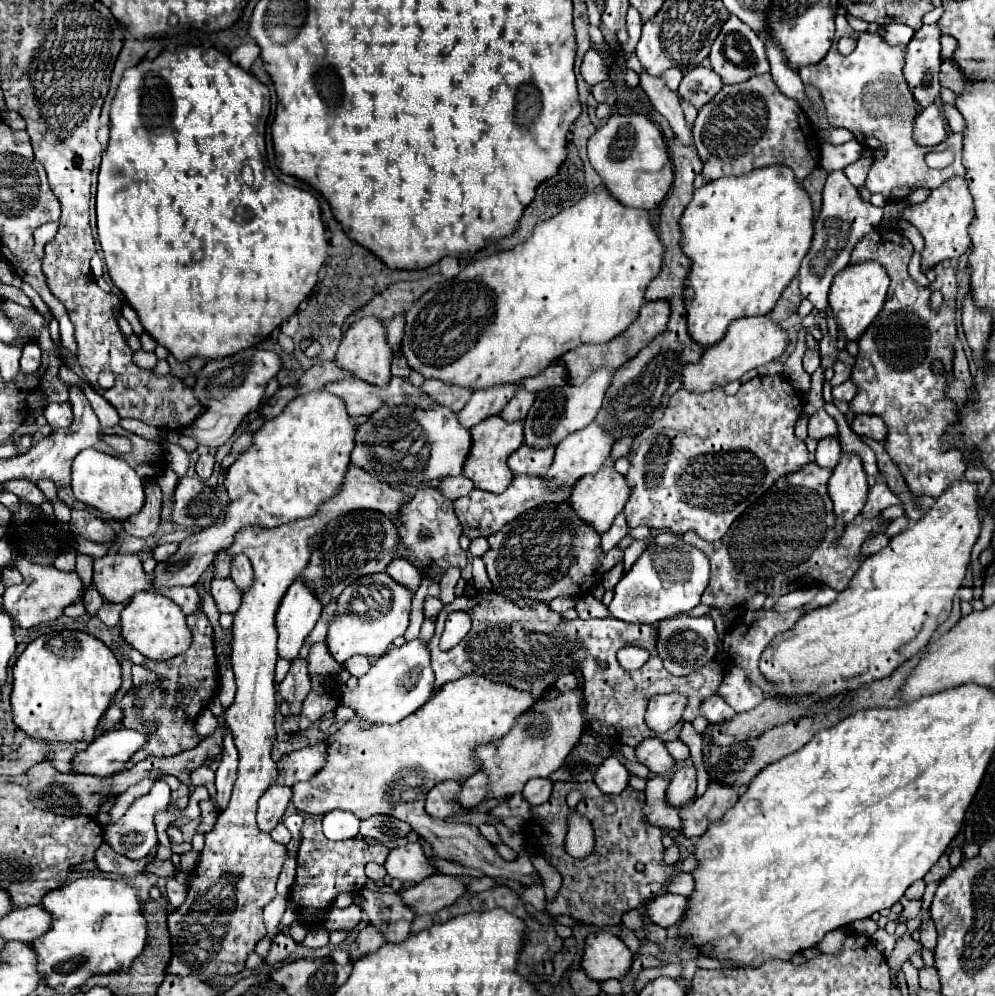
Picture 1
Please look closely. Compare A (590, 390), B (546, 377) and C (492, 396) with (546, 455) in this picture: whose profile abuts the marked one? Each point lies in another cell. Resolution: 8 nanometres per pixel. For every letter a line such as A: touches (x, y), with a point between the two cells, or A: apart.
A: touches (537, 448)
B: apart
C: apart

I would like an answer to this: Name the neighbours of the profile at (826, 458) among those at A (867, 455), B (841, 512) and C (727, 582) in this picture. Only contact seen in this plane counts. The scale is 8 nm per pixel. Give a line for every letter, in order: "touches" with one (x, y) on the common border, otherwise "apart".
A: touches (839, 444)
B: touches (838, 461)
C: touches (819, 465)

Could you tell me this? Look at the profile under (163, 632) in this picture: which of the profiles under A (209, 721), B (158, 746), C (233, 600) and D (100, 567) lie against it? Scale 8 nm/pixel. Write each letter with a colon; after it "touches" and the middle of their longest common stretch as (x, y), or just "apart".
A: apart
B: touches (178, 654)
C: apart
D: touches (137, 591)

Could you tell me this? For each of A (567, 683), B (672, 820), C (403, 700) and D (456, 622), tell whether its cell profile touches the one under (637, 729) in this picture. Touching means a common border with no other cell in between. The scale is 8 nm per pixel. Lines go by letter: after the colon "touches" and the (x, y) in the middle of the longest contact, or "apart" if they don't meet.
A: touches (569, 673)
B: apart
C: touches (431, 668)
D: touches (460, 640)

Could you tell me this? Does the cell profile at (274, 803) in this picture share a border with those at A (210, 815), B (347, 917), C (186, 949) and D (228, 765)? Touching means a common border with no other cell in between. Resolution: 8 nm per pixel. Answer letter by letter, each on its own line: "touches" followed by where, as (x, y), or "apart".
A: apart
B: apart
C: touches (256, 812)
D: apart

